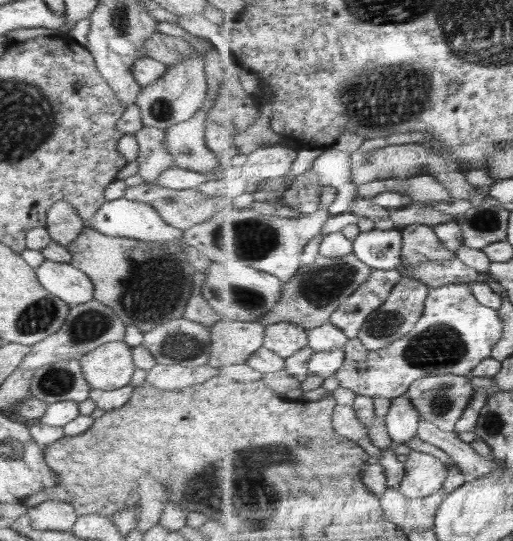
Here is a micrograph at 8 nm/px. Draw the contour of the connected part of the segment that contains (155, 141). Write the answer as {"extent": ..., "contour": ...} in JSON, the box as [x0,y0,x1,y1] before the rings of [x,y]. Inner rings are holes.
{"extent":[134,126,176,183],"contour":[[[144,126],[134,136],[139,143],[138,175],[145,183],[155,183],[161,172],[176,167],[173,155],[165,147],[165,131]]]}

